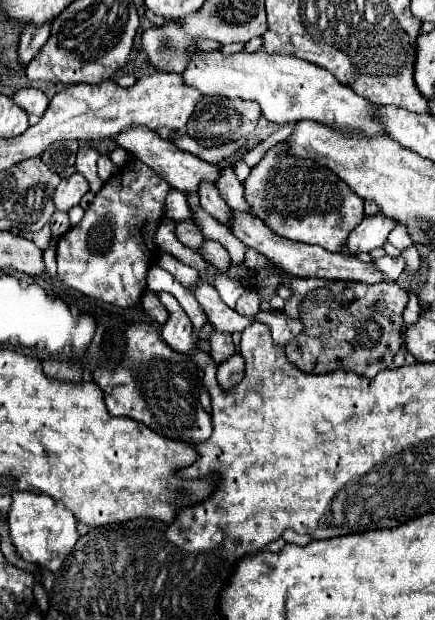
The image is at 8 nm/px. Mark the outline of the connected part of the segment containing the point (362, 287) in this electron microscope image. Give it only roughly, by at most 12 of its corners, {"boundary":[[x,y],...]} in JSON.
{"boundary":[[353,282],[349,314],[285,348],[307,374],[375,378],[403,344],[407,290]]}

